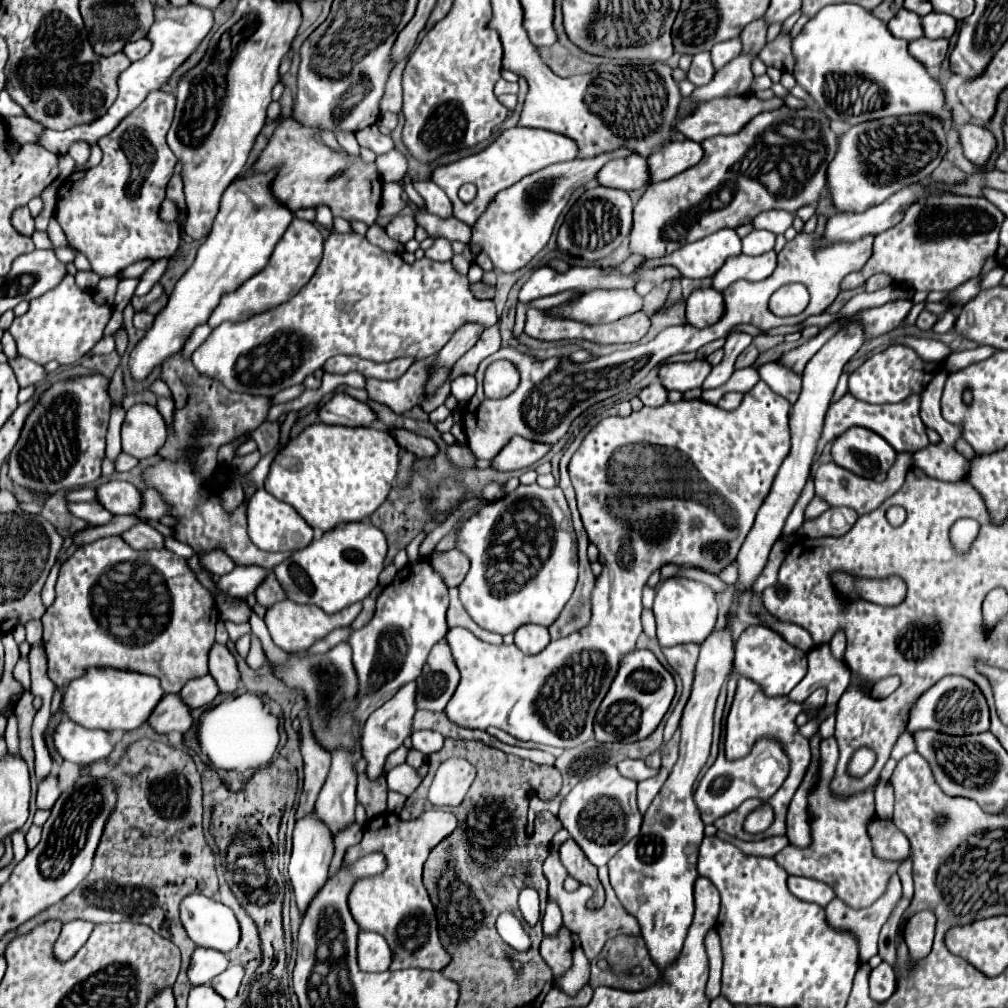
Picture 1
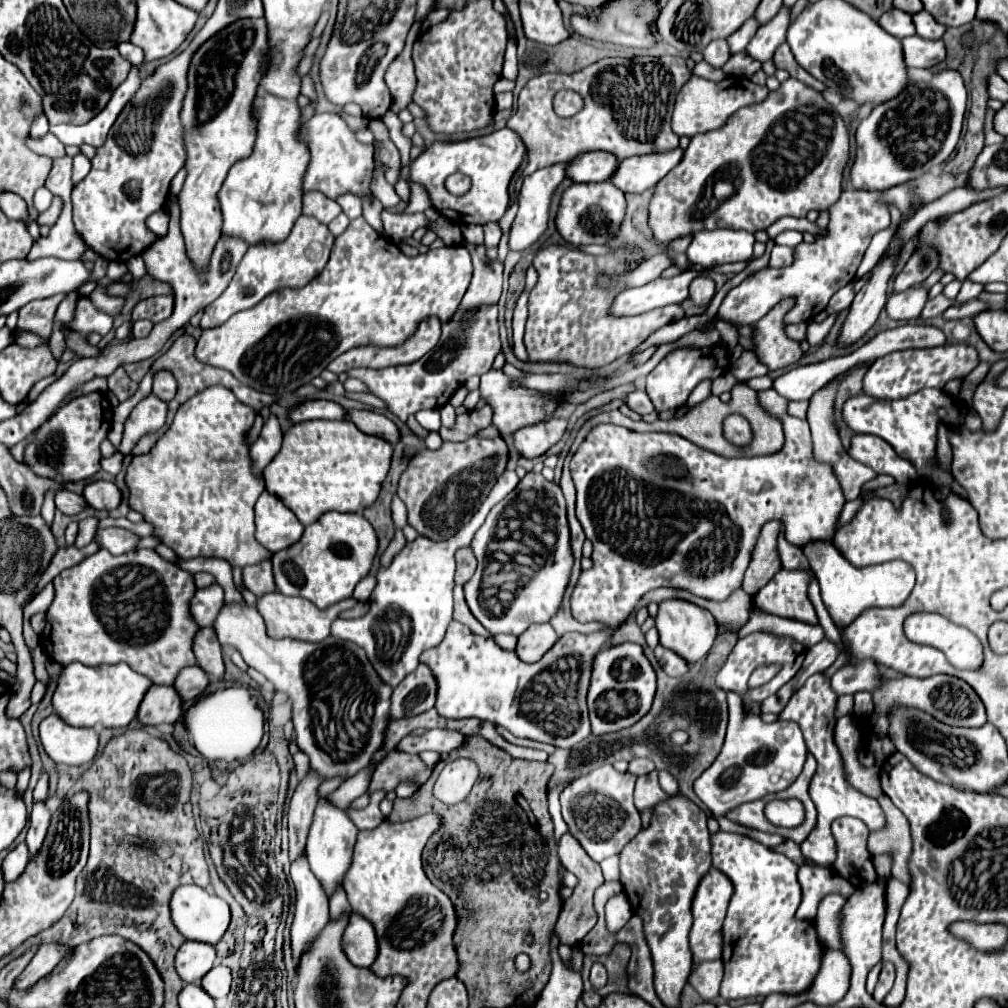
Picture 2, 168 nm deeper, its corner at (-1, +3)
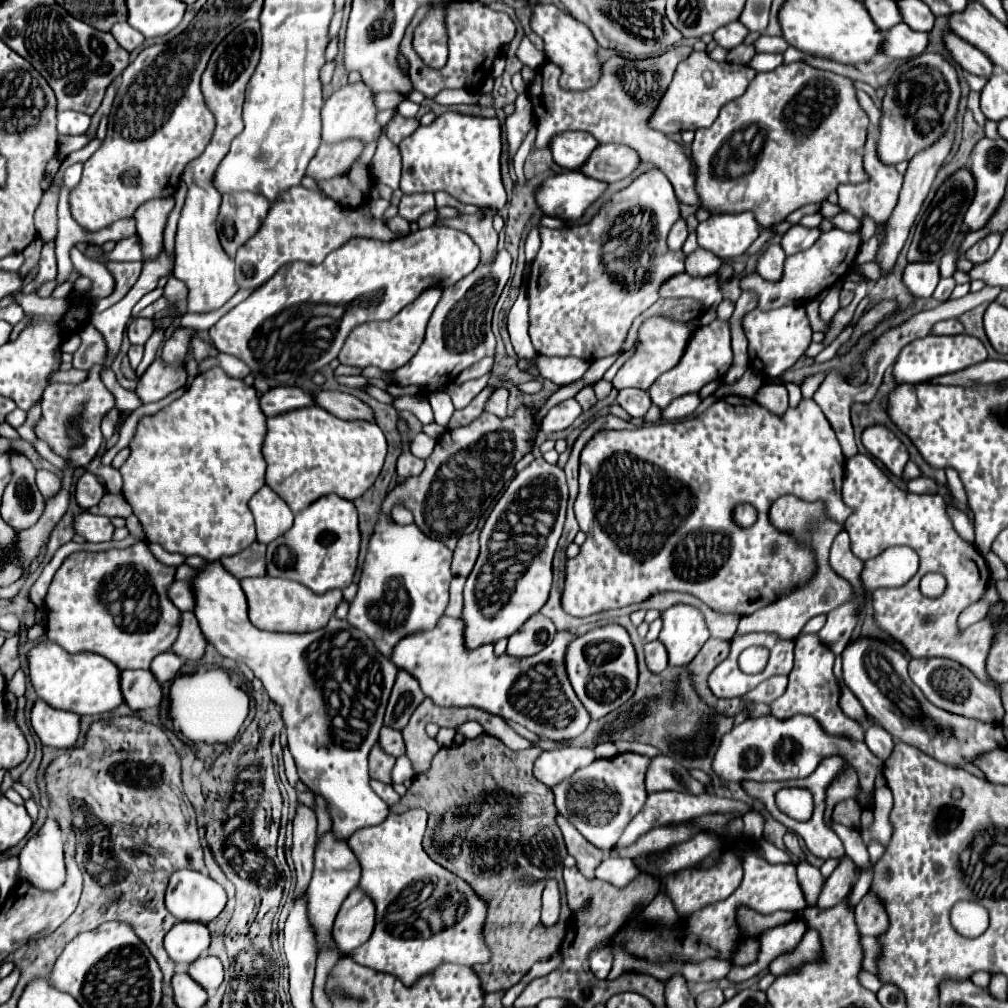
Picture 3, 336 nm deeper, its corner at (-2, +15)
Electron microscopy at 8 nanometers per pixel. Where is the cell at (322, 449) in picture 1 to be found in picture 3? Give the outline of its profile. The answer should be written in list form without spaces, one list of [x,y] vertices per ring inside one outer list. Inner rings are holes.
[[[313,405],[267,419],[263,455],[267,461],[267,485],[293,513],[299,513],[323,495],[337,493],[349,501],[361,497],[381,473],[387,455],[387,439],[377,423],[343,421]]]

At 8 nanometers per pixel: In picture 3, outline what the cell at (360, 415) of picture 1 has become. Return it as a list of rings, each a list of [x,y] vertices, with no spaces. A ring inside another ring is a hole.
[[[275,387],[261,397],[261,409],[267,417],[311,405],[315,405],[313,393],[303,391],[301,387]]]

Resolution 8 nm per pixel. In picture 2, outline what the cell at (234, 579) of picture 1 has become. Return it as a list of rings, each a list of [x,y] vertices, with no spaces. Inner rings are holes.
[[[220,585],[198,589],[190,599],[190,615],[198,627],[212,625],[224,603],[224,591]]]

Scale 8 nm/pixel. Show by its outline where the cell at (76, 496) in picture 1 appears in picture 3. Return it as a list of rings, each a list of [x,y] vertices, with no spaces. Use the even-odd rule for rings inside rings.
[[[11,451],[11,481],[3,493],[1,515],[15,529],[29,529],[39,517],[27,517],[27,511],[43,511],[45,499],[35,483],[33,463],[19,451]]]

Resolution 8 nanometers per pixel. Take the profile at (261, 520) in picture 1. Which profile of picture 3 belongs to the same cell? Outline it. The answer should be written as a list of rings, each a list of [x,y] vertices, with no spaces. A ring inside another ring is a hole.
[[[263,485],[249,501],[249,509],[257,525],[257,541],[271,543],[293,527],[293,511],[267,485]]]

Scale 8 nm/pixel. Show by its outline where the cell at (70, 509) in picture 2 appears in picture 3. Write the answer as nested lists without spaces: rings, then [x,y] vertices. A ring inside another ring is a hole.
[[[41,469],[41,471],[37,471],[37,487],[39,487],[39,491],[43,493],[45,499],[51,499],[61,491],[63,483],[55,473]]]

